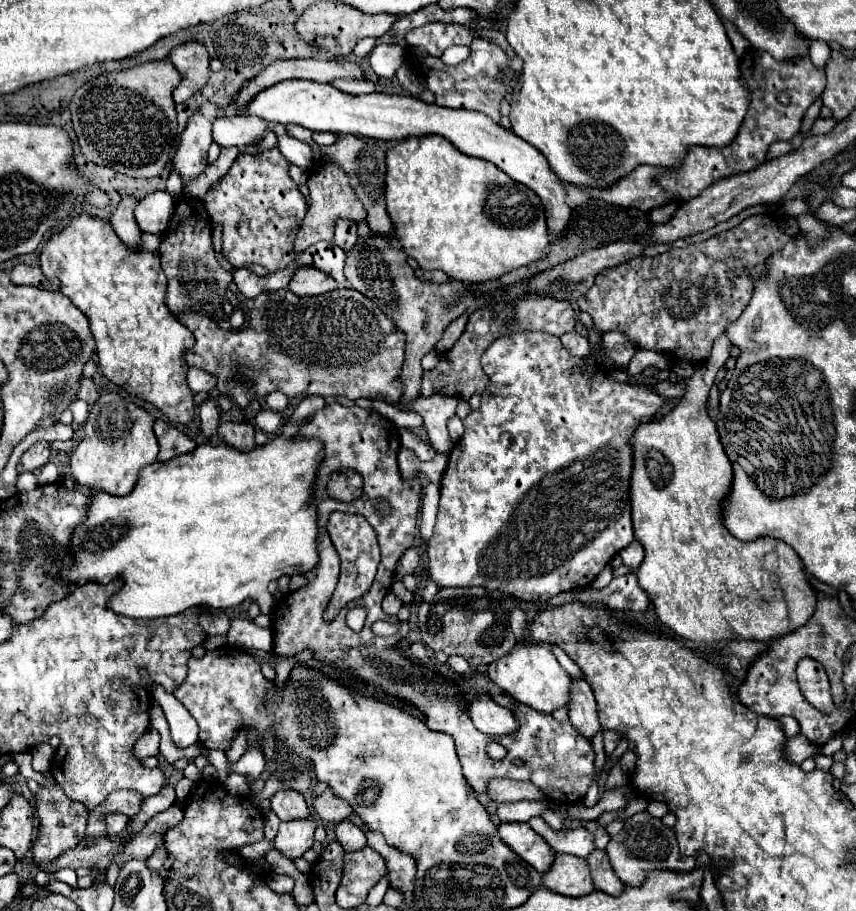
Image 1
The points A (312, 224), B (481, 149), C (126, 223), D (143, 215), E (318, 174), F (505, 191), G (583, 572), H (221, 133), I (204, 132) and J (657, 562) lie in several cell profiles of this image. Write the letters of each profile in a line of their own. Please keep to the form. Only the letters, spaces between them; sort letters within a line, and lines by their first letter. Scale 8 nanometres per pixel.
A E
B
C
D
F
G
H
I
J

